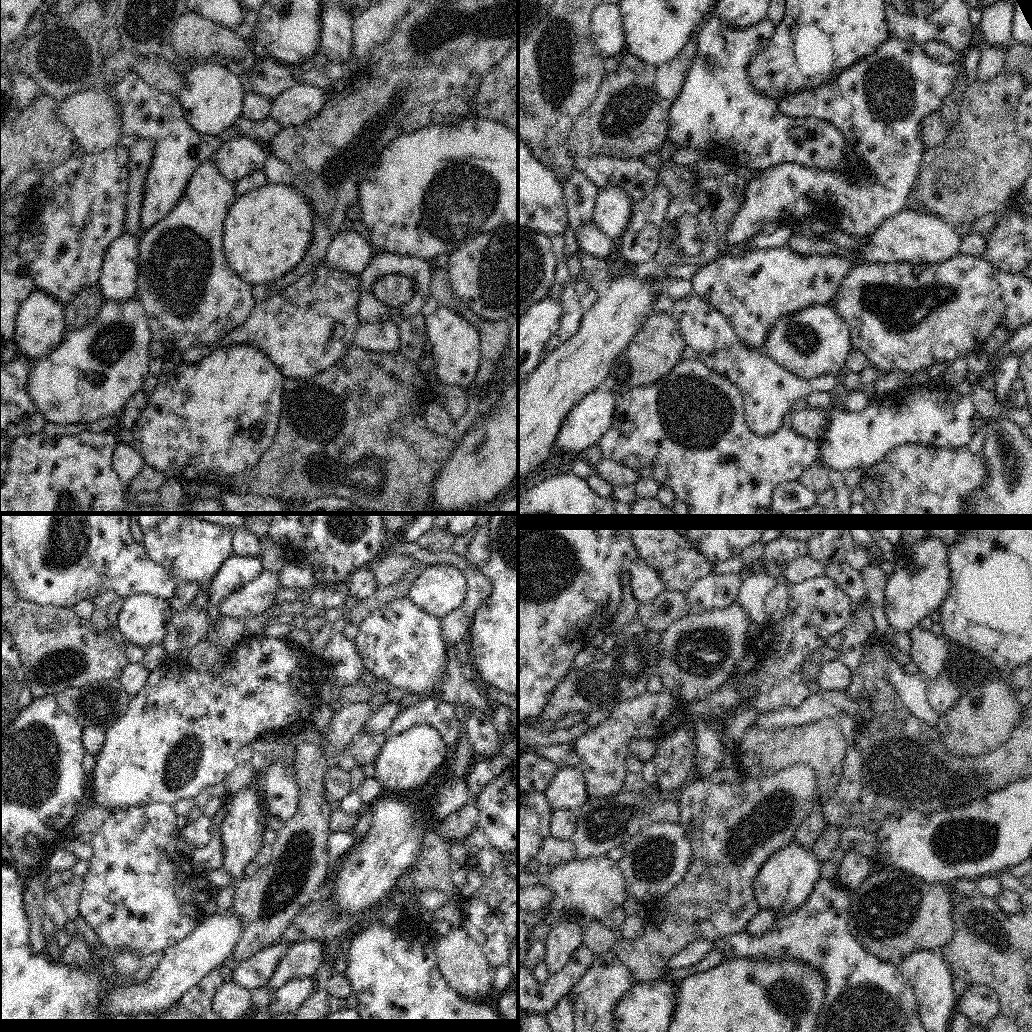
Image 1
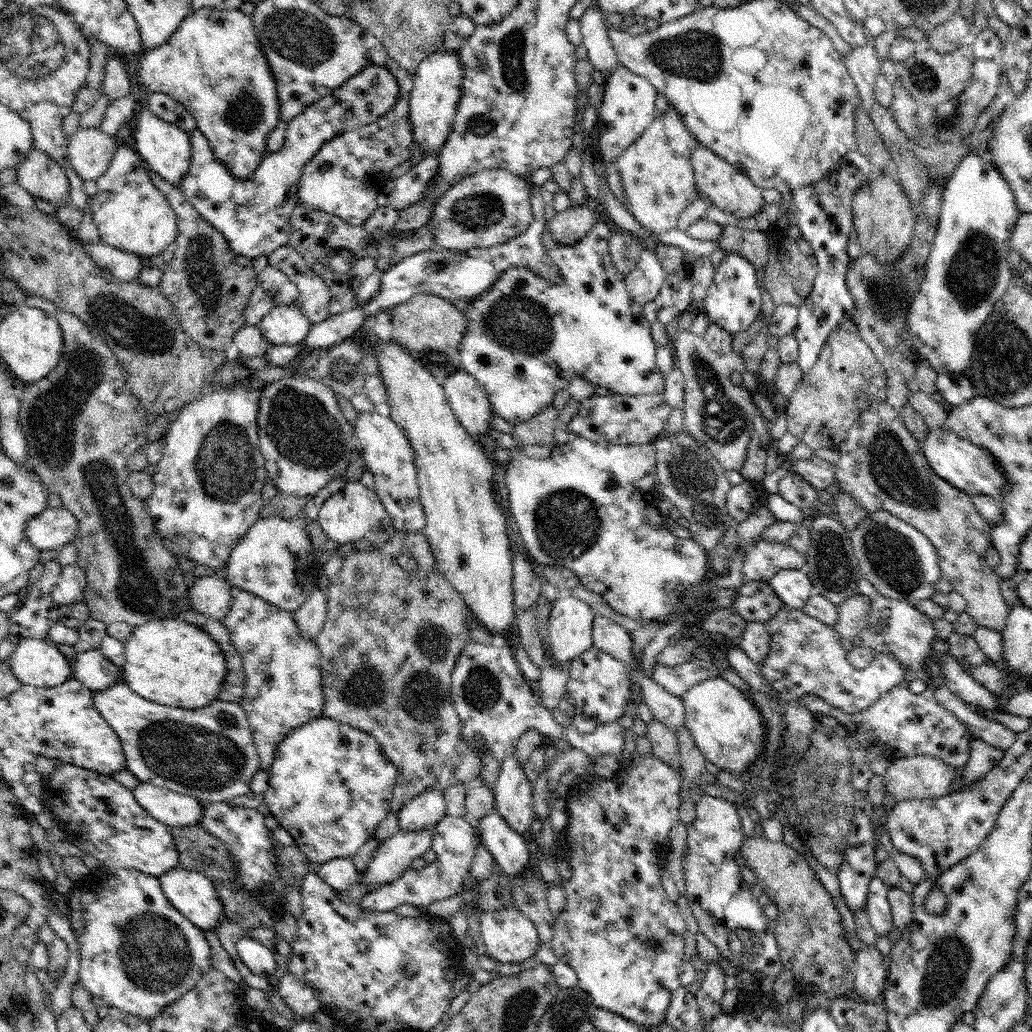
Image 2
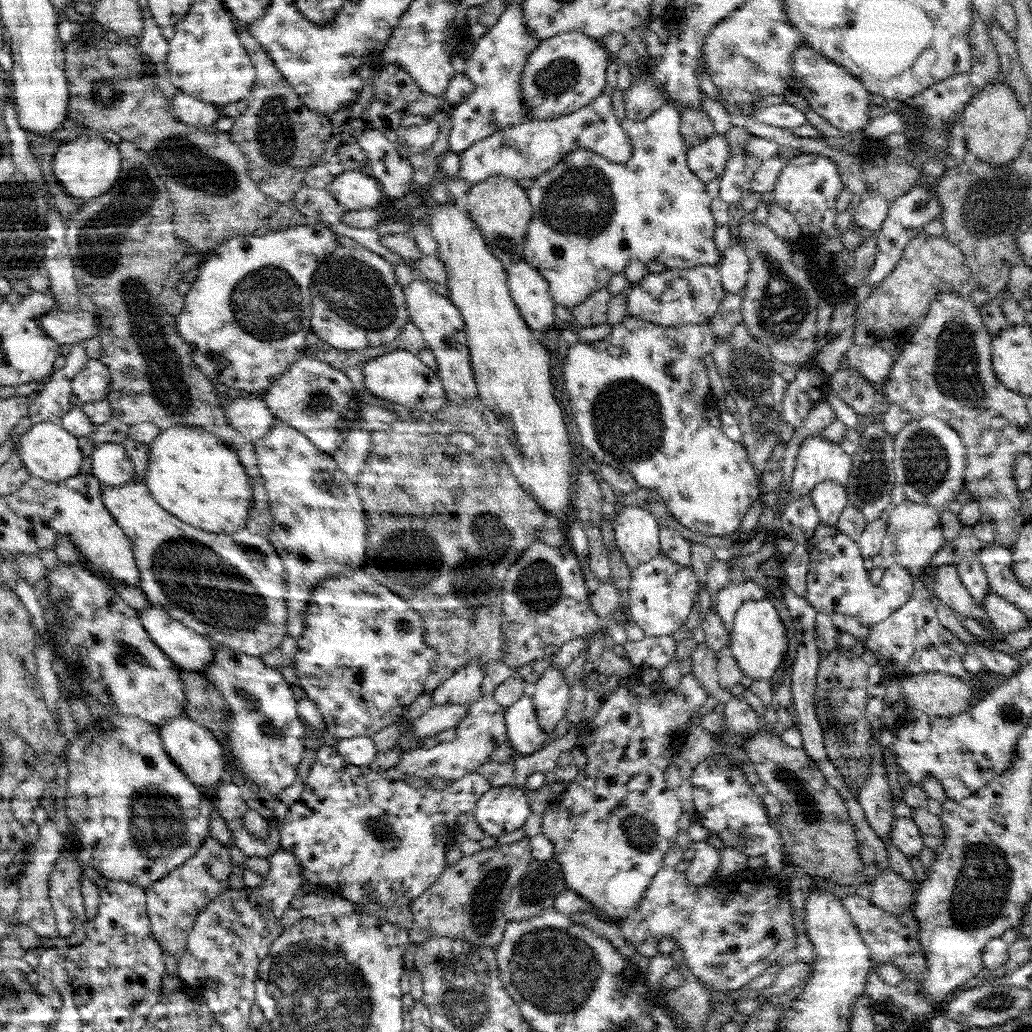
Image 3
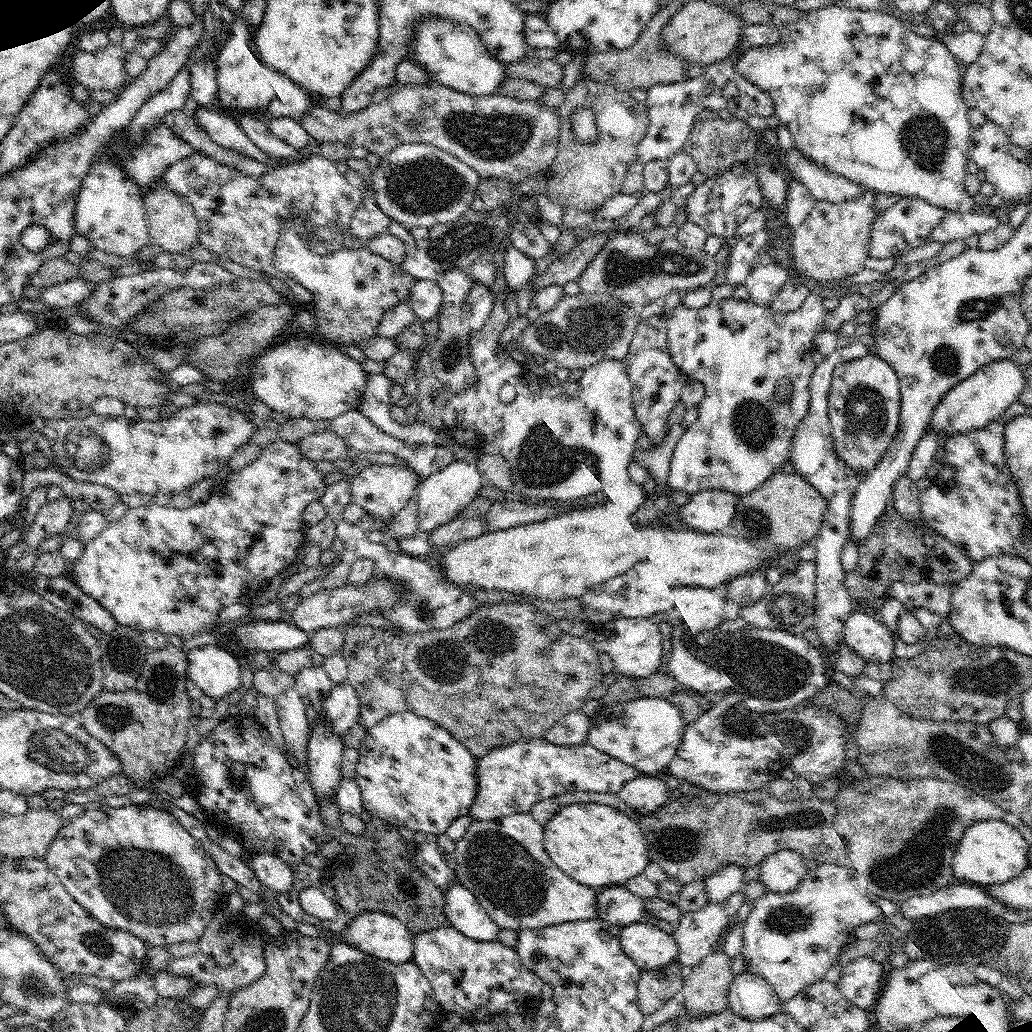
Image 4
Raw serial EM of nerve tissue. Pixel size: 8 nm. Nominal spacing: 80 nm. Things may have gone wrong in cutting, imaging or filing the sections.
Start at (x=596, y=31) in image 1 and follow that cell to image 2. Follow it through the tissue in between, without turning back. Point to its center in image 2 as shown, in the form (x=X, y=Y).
(x=126, y=267)

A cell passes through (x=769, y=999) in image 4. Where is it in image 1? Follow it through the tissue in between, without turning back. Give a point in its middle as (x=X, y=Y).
(x=223, y=7)

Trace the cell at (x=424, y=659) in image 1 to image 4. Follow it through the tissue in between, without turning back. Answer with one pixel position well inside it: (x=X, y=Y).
(x=385, y=490)

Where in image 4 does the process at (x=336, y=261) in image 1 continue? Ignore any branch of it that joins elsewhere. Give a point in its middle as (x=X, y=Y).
(x=644, y=793)

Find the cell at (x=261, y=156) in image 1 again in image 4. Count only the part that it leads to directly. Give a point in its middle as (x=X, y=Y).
(x=616, y=904)

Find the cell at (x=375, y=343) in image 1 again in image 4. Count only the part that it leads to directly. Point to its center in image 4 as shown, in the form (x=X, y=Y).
(x=570, y=729)

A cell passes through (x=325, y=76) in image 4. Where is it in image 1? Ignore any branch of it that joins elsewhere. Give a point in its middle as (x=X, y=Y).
(x=744, y=1029)

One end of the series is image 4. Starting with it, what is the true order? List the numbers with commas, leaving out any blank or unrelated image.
4, 2, 3, 1

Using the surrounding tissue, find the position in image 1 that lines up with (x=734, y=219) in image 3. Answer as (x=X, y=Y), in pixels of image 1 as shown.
(x=758, y=565)

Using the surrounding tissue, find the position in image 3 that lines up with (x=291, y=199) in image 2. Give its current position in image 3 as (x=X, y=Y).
(x=373, y=61)

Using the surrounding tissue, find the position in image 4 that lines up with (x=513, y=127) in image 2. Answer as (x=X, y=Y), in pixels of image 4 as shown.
(x=928, y=335)

